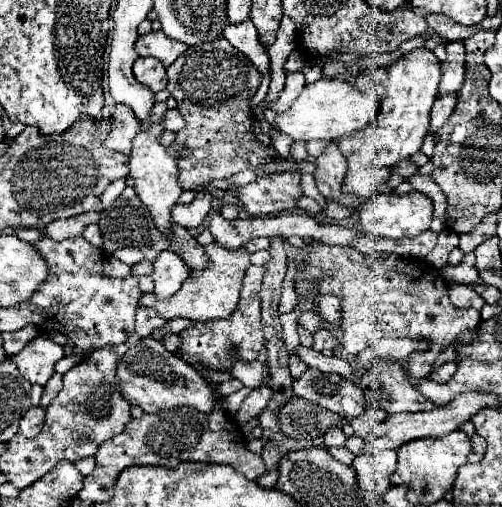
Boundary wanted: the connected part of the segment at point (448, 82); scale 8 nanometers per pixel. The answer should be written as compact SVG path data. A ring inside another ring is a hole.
M447 42L447 60L441 62L439 96L459 92L465 82L465 48L463 42Z

